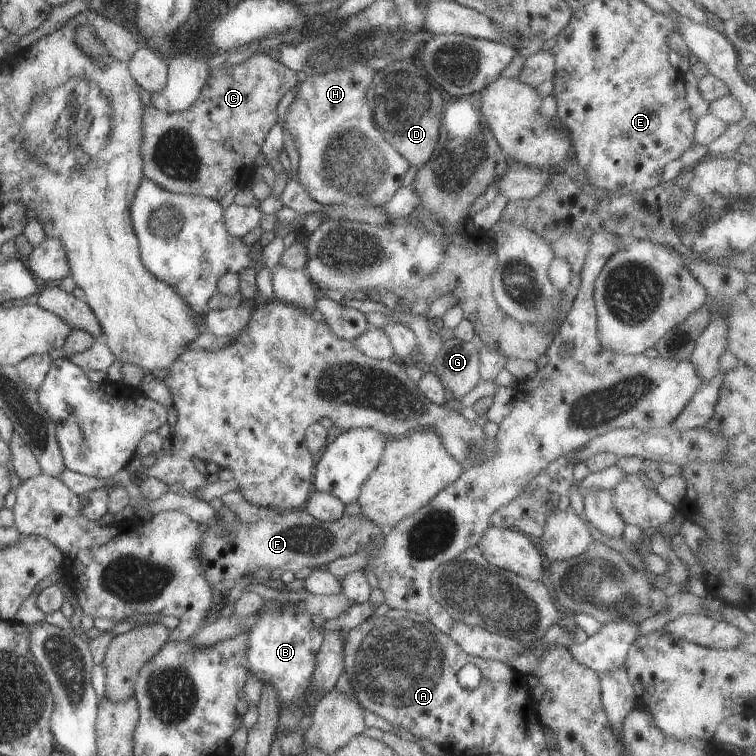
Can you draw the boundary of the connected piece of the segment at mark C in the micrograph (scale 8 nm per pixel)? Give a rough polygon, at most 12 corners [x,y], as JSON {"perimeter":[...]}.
{"perimeter":[[253,53],[193,104],[143,106],[143,177],[241,187],[295,72]]}

